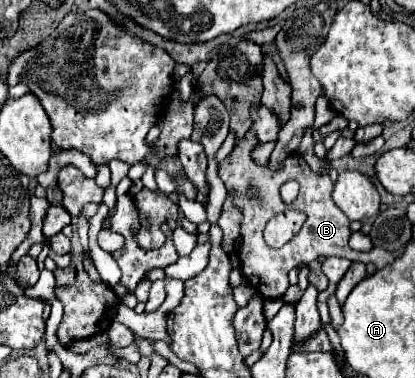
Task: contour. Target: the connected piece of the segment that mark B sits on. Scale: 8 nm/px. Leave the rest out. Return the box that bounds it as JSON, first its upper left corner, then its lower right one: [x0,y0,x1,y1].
[219,134,397,298]

